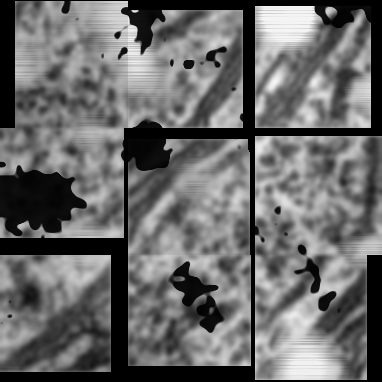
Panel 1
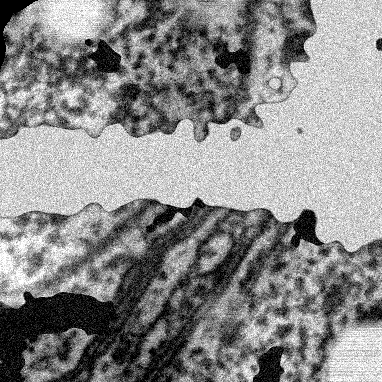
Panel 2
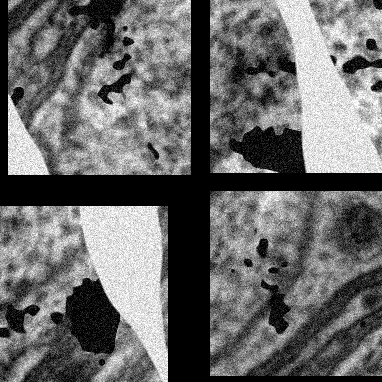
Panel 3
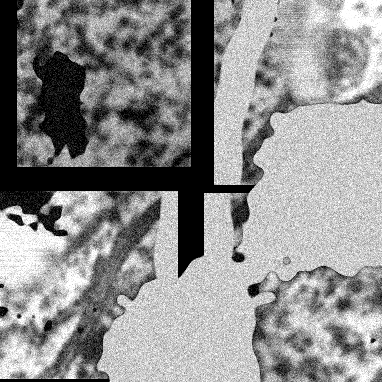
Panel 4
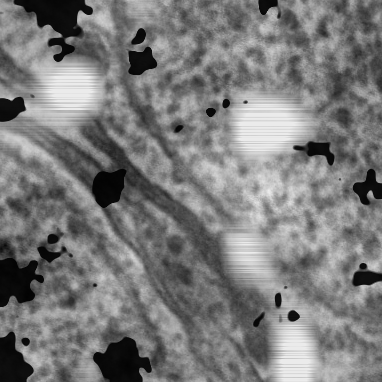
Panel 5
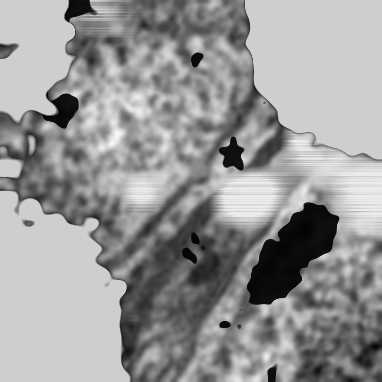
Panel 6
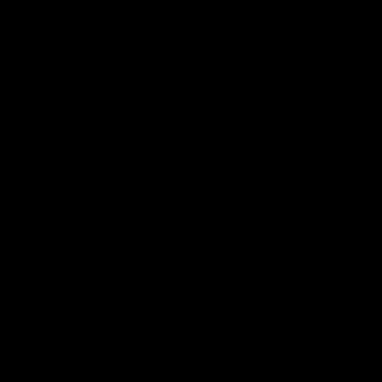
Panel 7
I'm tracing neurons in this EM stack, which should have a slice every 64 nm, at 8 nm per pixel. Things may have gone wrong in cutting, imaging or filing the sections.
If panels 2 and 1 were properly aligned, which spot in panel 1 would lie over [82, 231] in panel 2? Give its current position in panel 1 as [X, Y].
[78, 214]

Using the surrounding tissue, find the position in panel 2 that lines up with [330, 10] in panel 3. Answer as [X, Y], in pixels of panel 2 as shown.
[110, 32]

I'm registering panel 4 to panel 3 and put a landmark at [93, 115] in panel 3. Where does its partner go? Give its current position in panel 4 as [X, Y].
[275, 333]

